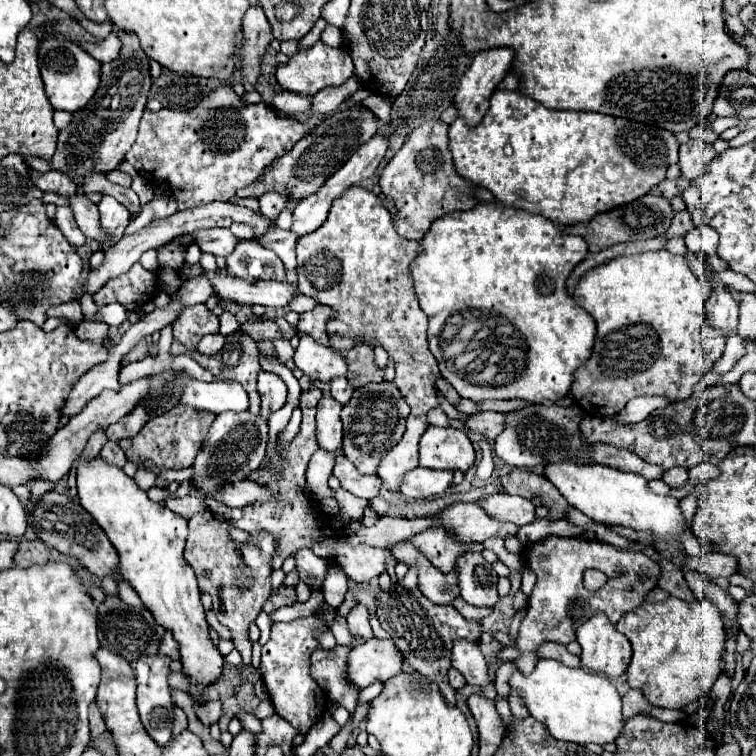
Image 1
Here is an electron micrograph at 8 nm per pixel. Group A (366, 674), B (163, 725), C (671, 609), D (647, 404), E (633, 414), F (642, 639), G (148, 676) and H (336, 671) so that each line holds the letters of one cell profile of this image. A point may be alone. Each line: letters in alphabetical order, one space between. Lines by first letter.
A
B G
C F
D E
H

